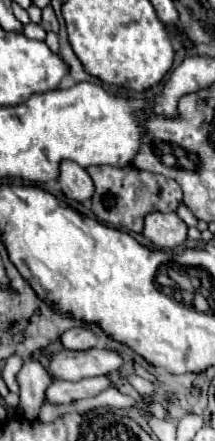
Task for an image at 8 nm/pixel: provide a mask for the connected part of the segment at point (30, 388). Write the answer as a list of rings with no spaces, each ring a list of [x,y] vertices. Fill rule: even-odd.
[[[25,361],[17,373],[17,383],[21,387],[19,409],[27,419],[35,419],[43,405],[45,389],[51,383],[51,377],[39,361]]]

